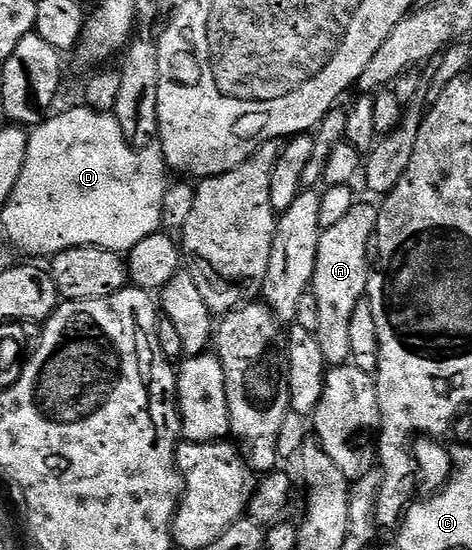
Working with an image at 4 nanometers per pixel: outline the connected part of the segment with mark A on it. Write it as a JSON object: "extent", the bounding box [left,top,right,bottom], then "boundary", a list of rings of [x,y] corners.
{"extent":[311,202,380,365],"boundary":[[[357,202],[355,207],[338,221],[338,225],[323,228],[318,251],[318,261],[312,278],[311,294],[316,295],[316,319],[320,327],[315,328],[320,338],[322,353],[329,364],[344,365],[352,358],[350,343],[350,321],[360,303],[368,294],[370,274],[370,252],[374,247],[376,222],[380,217],[377,204]]]}

